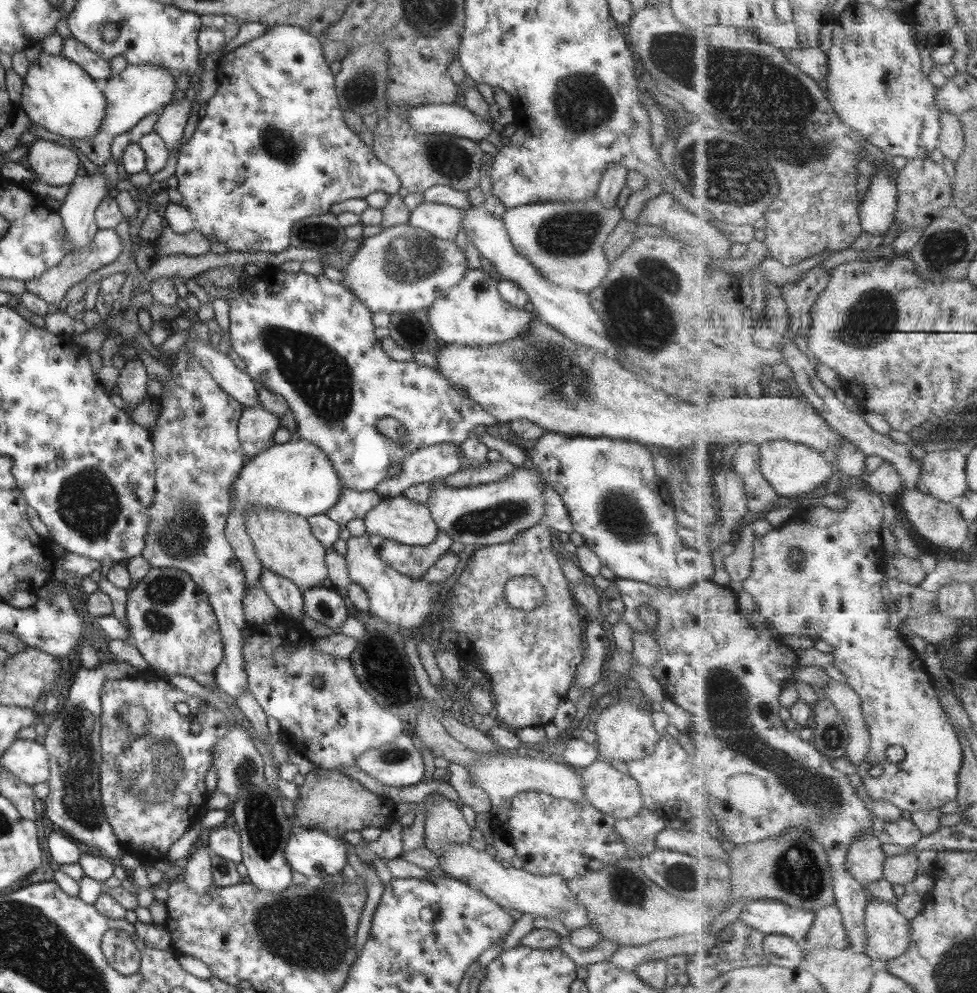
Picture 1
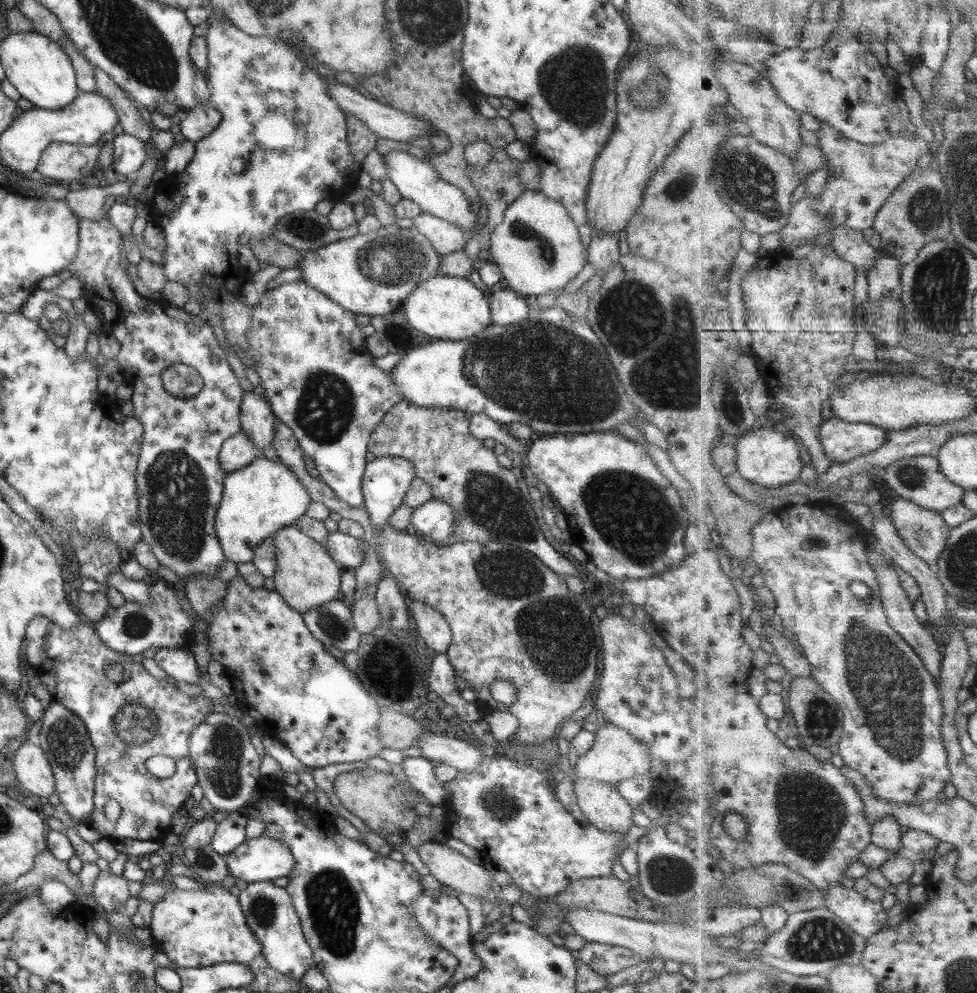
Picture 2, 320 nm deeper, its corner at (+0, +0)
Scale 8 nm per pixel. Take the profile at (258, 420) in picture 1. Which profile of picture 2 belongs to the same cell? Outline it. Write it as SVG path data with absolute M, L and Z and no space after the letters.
M240 431L223 442L219 450L219 467L228 475L249 465L258 453L251 440Z

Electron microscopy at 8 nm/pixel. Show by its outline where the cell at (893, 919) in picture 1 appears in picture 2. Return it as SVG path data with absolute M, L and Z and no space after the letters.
M849 883L835 885L823 893L826 908L865 939L889 926L890 912L883 910L881 903L865 898Z

